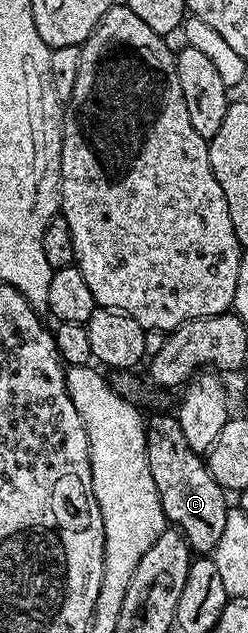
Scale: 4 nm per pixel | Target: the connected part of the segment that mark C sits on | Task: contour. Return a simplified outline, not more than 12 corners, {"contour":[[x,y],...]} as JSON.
{"contour":[[174,414],[145,426],[164,520],[214,552],[228,492]]}

